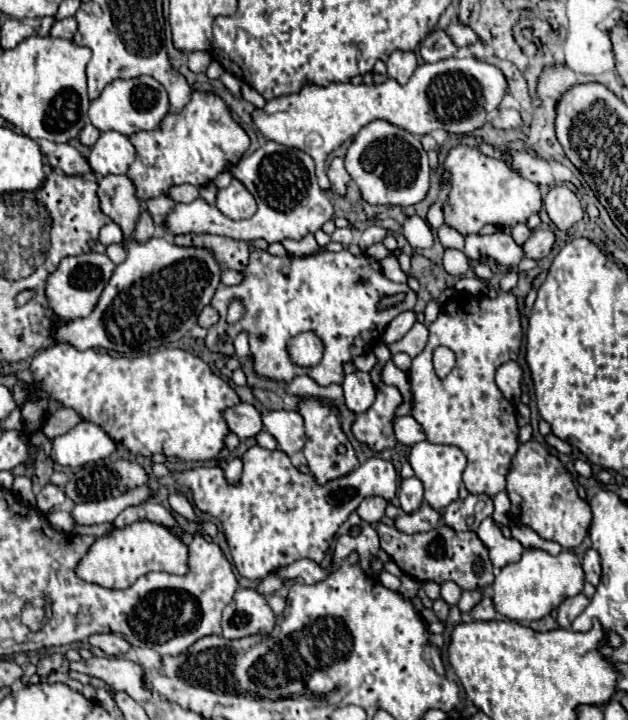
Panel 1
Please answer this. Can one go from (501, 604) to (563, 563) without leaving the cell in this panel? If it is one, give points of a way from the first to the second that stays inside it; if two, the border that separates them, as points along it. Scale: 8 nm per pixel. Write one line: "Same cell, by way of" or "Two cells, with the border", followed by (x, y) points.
Same cell, by way of (525, 603), (539, 600), (539, 590), (561, 573)

